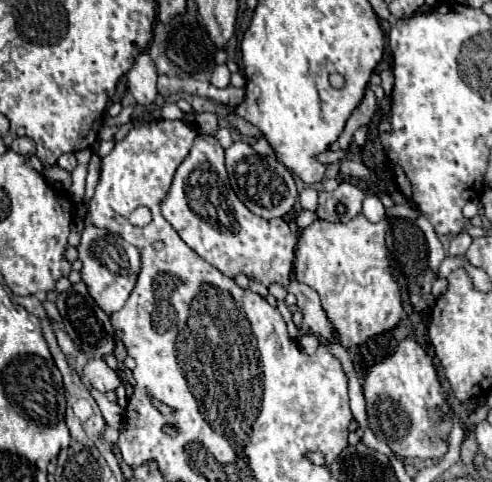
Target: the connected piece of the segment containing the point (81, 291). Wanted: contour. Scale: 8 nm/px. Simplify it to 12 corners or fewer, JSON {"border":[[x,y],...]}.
{"border":[[85,283],[59,293],[67,335],[89,357],[113,353],[113,327]]}

